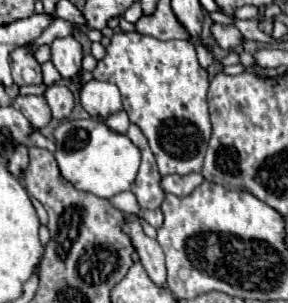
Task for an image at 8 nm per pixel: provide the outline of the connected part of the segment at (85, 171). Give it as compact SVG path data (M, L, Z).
M102 118L66 120L54 130L54 138L60 172L78 190L92 192L100 198L112 198L132 188L140 166L140 148L126 134L110 130Z

